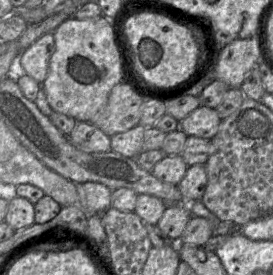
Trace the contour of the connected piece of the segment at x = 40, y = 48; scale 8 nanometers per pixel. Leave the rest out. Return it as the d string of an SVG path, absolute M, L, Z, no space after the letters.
M48 32L38 38L17 59L17 70L42 83L48 72L50 57L54 50L54 34Z

